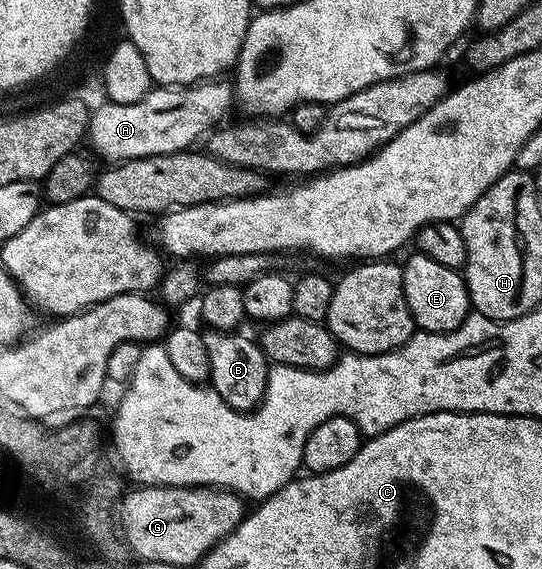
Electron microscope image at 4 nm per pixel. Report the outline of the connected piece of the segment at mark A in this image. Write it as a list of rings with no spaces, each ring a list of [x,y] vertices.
[[[210,79],[199,81],[196,85],[166,85],[164,87],[154,87],[149,90],[148,95],[139,103],[123,103],[115,105],[104,103],[98,109],[92,110],[87,126],[87,141],[93,144],[92,152],[98,158],[102,157],[102,162],[116,163],[119,161],[130,161],[140,157],[150,157],[151,155],[167,155],[168,153],[184,153],[197,140],[204,138],[214,127],[220,126],[226,120],[229,108],[235,105],[235,89],[229,85],[225,79]]]

